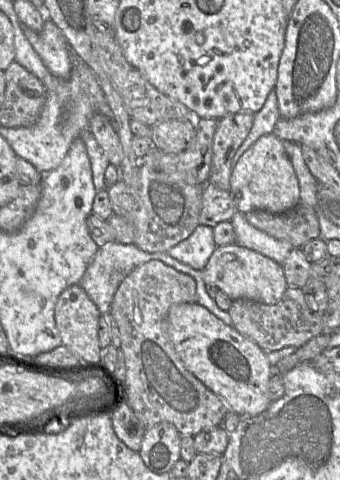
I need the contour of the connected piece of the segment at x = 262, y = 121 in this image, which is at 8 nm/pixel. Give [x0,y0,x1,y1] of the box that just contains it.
[231,89,279,170]

